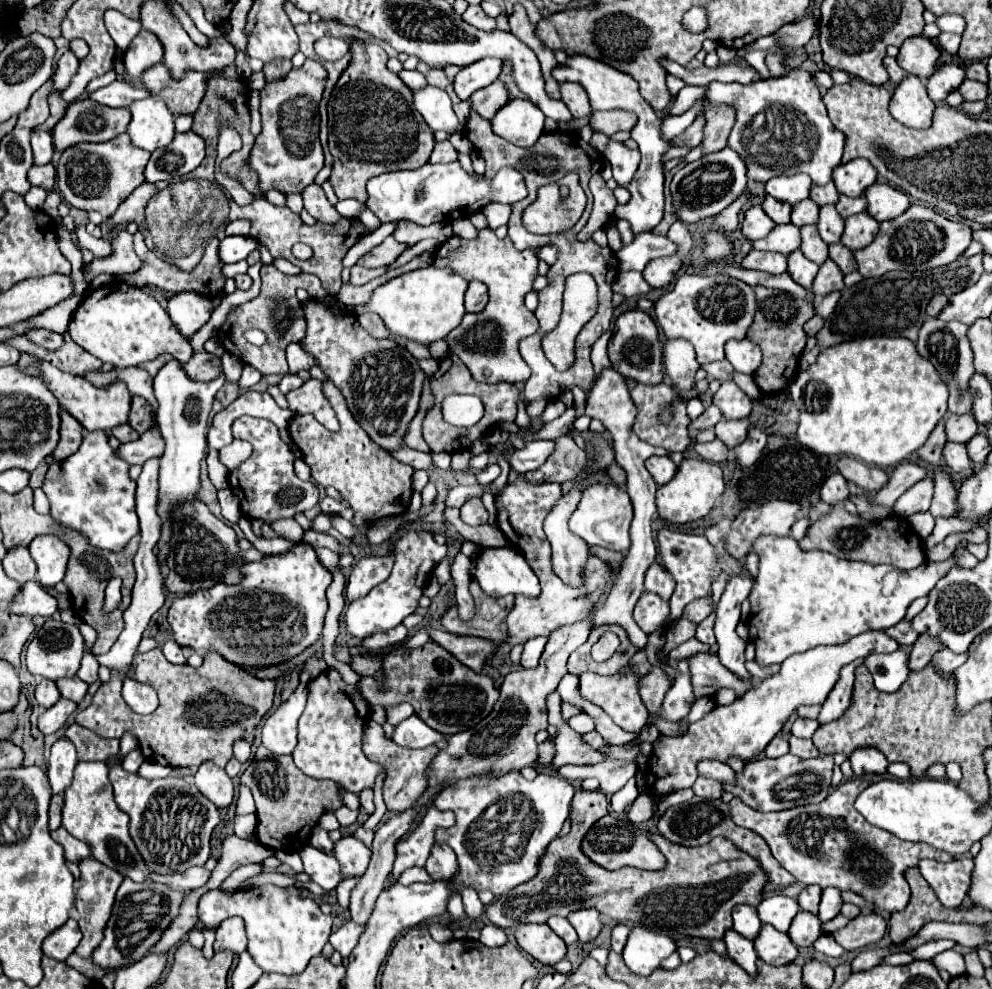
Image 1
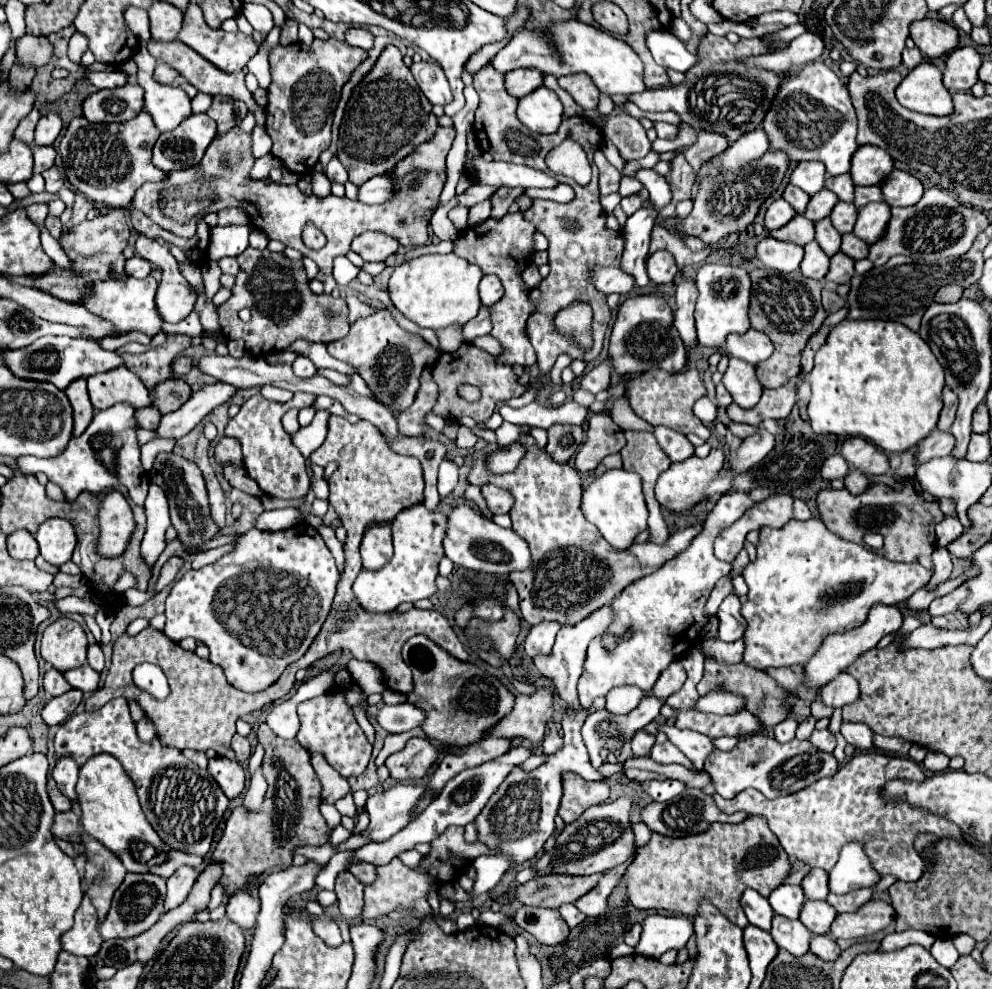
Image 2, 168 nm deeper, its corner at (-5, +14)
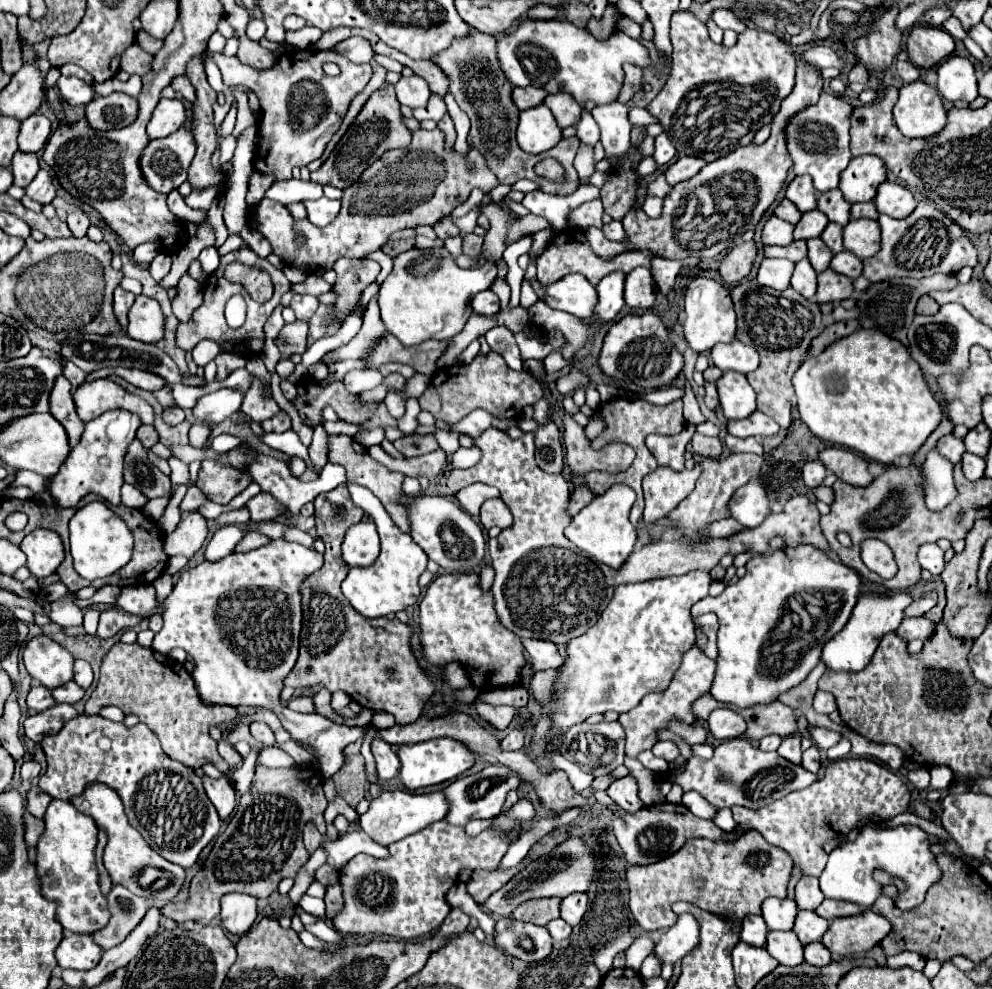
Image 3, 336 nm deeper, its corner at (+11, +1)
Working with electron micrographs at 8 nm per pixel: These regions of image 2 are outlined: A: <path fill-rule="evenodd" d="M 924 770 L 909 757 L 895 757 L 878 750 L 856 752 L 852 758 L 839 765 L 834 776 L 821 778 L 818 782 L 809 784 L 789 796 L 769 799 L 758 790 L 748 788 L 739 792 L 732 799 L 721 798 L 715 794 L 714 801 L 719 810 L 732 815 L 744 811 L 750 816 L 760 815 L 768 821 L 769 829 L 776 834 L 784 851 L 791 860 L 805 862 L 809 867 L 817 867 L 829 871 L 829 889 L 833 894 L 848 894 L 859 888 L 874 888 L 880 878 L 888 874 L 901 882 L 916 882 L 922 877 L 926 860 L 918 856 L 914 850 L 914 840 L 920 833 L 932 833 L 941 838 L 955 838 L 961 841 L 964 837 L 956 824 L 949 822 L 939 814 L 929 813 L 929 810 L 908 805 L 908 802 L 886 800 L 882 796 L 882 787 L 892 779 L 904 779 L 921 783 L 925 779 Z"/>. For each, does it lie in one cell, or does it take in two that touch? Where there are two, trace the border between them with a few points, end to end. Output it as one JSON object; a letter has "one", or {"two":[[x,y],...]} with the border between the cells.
{"A":{"two":[[828,870],[848,841],[858,841],[871,865],[882,876]]}}

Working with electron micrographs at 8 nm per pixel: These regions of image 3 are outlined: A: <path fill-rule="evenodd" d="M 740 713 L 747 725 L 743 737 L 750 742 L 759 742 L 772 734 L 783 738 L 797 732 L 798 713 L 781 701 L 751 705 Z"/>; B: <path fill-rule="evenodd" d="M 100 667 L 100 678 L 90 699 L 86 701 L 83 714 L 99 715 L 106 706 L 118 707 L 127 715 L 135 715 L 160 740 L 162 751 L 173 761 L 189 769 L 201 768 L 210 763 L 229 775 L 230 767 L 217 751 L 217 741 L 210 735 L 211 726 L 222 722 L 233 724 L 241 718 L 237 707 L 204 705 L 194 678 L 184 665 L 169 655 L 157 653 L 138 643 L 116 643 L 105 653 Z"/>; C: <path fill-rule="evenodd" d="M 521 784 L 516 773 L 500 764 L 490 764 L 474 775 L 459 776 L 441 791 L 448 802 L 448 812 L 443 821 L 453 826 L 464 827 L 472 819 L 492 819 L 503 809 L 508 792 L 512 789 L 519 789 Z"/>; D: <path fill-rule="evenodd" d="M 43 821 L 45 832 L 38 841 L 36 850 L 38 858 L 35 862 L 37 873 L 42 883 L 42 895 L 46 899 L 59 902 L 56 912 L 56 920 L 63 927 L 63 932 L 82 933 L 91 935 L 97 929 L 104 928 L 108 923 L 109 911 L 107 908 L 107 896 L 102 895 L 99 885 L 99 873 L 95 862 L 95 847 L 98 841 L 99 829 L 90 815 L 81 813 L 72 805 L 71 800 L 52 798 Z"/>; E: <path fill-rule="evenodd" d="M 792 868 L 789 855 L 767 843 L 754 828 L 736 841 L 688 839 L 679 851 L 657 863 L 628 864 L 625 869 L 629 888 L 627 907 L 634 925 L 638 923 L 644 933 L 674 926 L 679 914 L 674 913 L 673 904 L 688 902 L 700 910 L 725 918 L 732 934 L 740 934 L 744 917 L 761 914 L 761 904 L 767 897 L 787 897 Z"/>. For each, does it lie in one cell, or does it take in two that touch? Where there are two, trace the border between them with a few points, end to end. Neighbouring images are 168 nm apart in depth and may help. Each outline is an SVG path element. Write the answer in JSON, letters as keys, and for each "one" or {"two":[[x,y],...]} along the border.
{"A":"one","B":"one","C":"one","D":"one","E":"one"}

